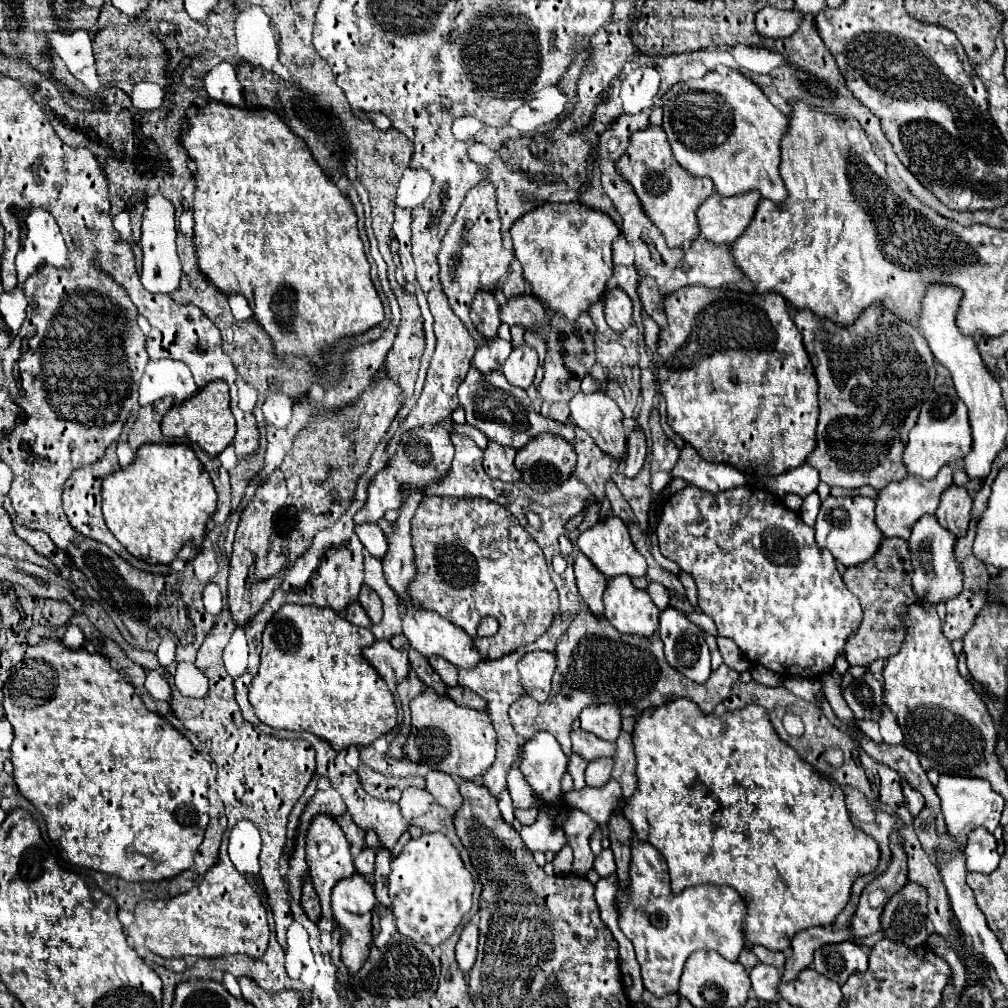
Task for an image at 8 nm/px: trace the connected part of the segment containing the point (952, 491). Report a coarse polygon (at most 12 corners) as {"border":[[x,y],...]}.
{"border":[[964,488],[942,494],[936,518],[956,538],[968,530],[972,498]]}

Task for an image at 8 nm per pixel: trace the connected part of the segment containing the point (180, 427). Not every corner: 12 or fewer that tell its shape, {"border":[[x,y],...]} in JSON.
{"border":[[208,382],[162,420],[166,438],[218,456],[236,422],[228,384]]}

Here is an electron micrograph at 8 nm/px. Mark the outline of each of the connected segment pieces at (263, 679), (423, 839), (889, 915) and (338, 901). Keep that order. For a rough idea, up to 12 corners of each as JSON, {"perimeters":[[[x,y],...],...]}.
{"perimeters":[[[282,606],[248,688],[260,722],[338,752],[398,722],[330,608]],[[444,834],[392,860],[398,932],[440,946],[472,908],[474,878]],[[906,882],[882,912],[886,938],[926,942],[928,896]],[[360,874],[332,888],[342,930],[340,956],[350,976],[372,940],[374,886]]]}

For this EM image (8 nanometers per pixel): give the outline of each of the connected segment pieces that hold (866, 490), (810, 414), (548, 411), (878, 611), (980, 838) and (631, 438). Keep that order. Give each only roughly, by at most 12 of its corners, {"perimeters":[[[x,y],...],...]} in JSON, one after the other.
{"perimeters":[[[870,486],[858,490],[840,490],[840,496],[868,496],[878,498],[878,490]],[[664,298],[668,424],[748,478],[804,464],[818,382],[786,300]],[[566,402],[544,404],[540,414],[556,420],[568,422],[570,410]],[[884,538],[844,572],[864,620],[846,644],[850,666],[896,656],[912,590],[910,548]],[[986,828],[966,840],[966,868],[994,872],[1000,856]],[[642,428],[628,434],[624,474],[634,478],[646,458]]]}

